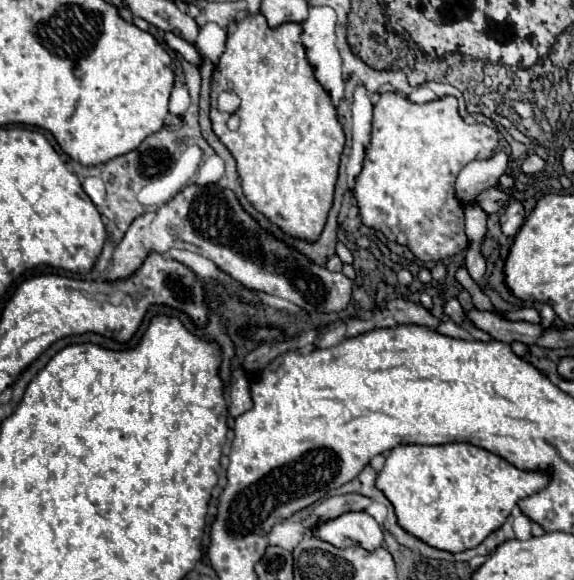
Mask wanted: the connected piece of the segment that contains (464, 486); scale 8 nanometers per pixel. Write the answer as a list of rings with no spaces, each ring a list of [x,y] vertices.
[[[473,444],[399,445],[386,457],[377,488],[391,500],[399,524],[419,540],[447,552],[463,552],[497,530],[513,506],[549,484],[547,470],[519,470]]]

